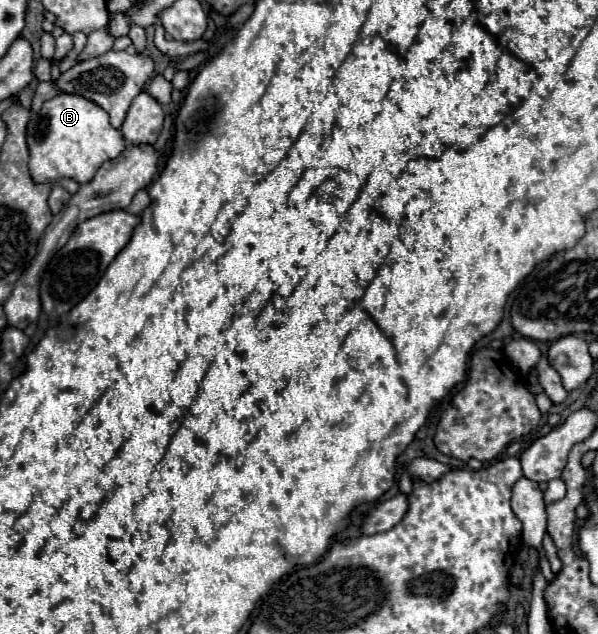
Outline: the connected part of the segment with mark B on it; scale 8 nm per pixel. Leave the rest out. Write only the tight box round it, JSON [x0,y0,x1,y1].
[27,94,125,184]

